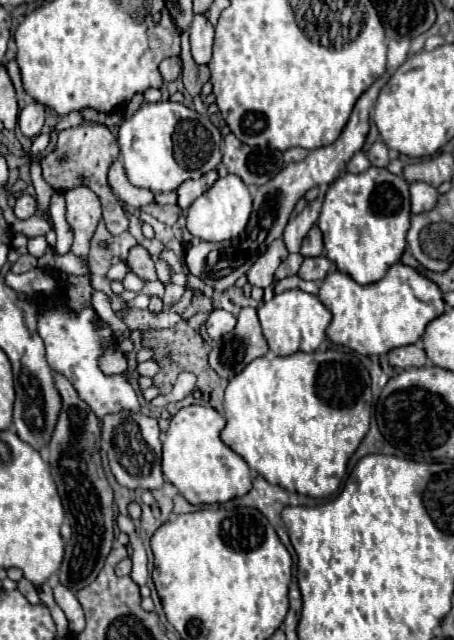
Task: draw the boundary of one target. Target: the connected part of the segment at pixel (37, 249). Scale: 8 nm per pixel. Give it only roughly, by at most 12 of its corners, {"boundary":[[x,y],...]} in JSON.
{"boundary":[[44,236],[32,238],[27,244],[28,253],[42,257],[48,247]]}

